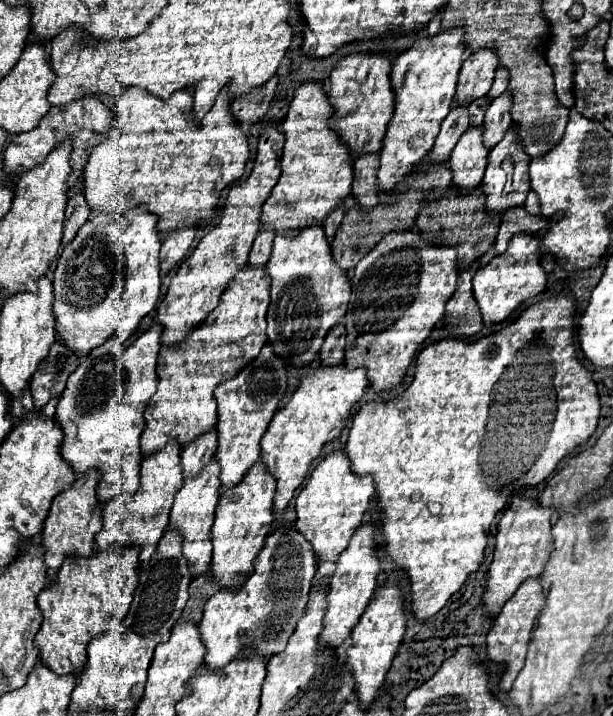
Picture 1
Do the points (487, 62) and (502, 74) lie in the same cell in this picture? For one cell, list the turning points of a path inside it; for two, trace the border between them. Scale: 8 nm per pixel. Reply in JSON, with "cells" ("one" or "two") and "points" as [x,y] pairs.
{"cells":"two","points":[[487,96],[487,93],[491,90],[491,87],[493,86],[495,71],[497,70],[497,67],[500,66]]}

